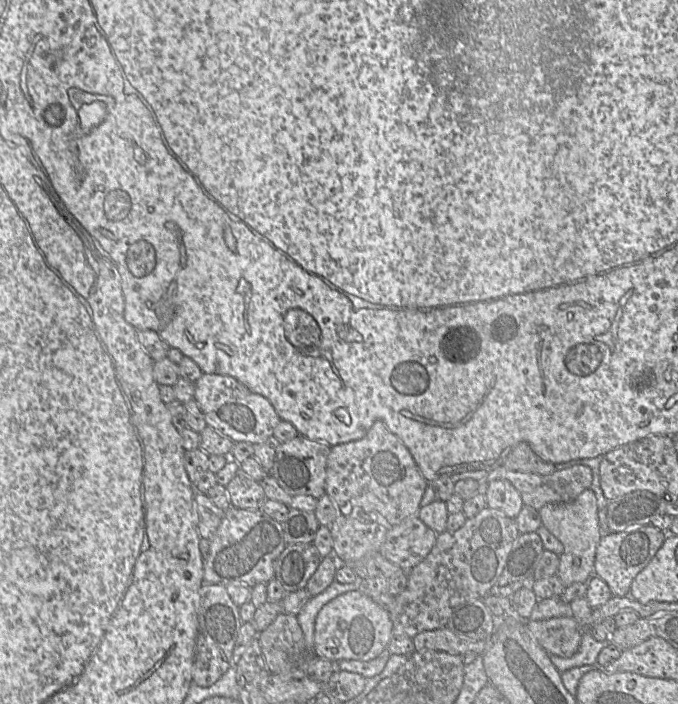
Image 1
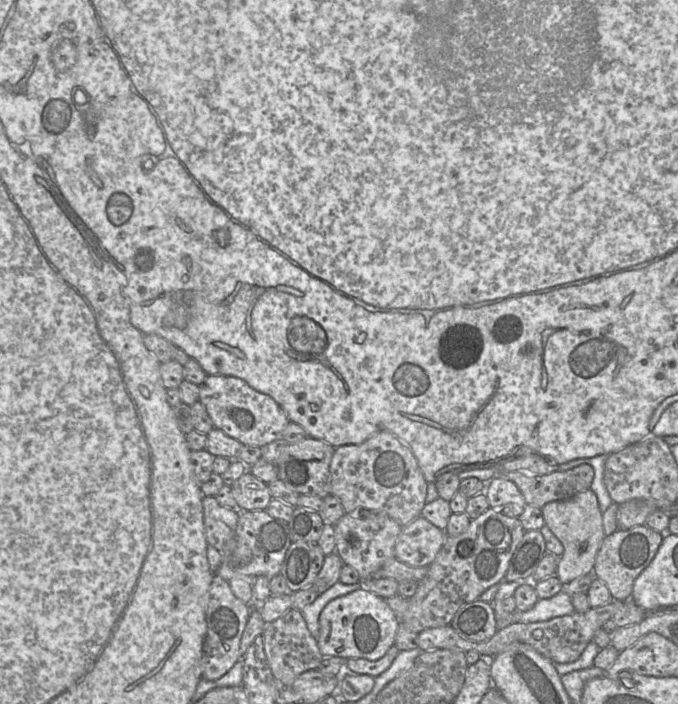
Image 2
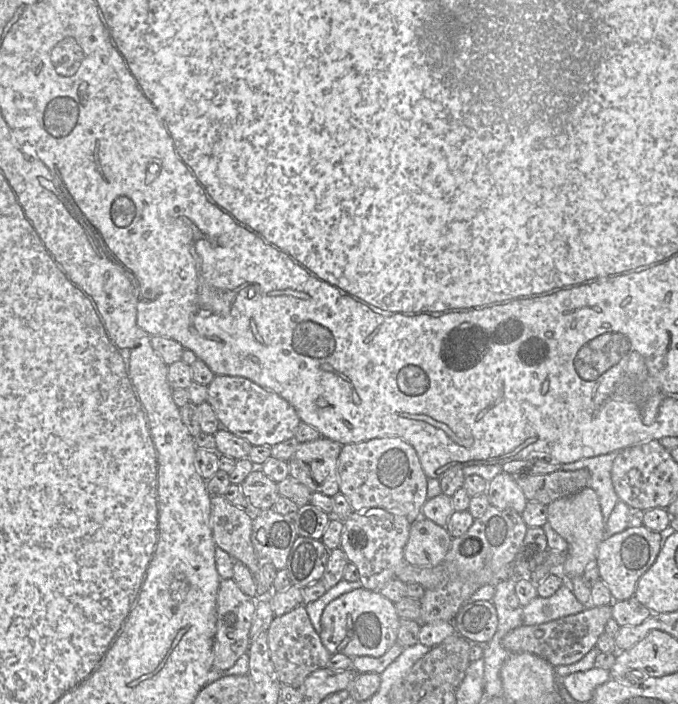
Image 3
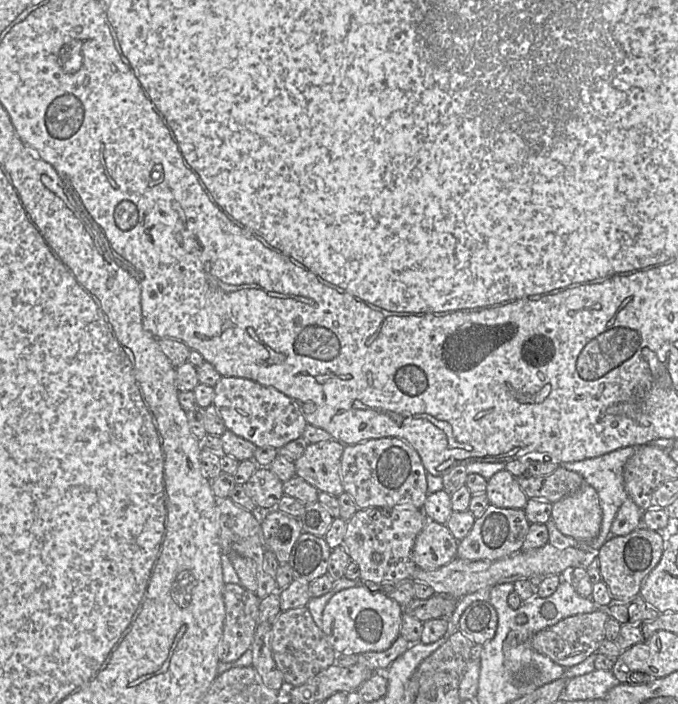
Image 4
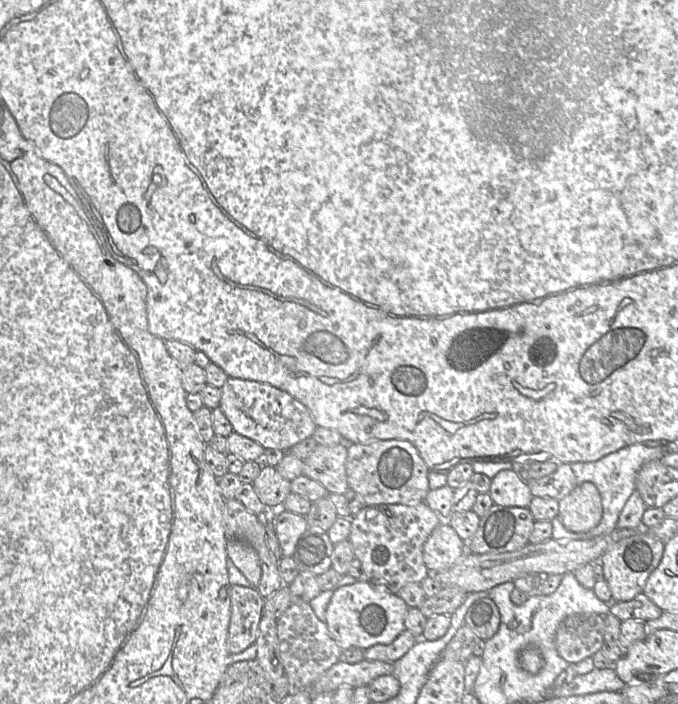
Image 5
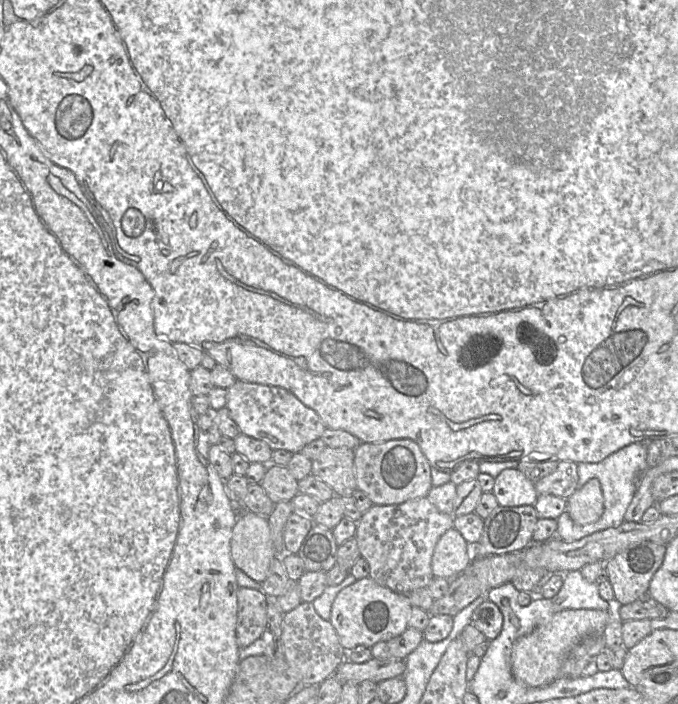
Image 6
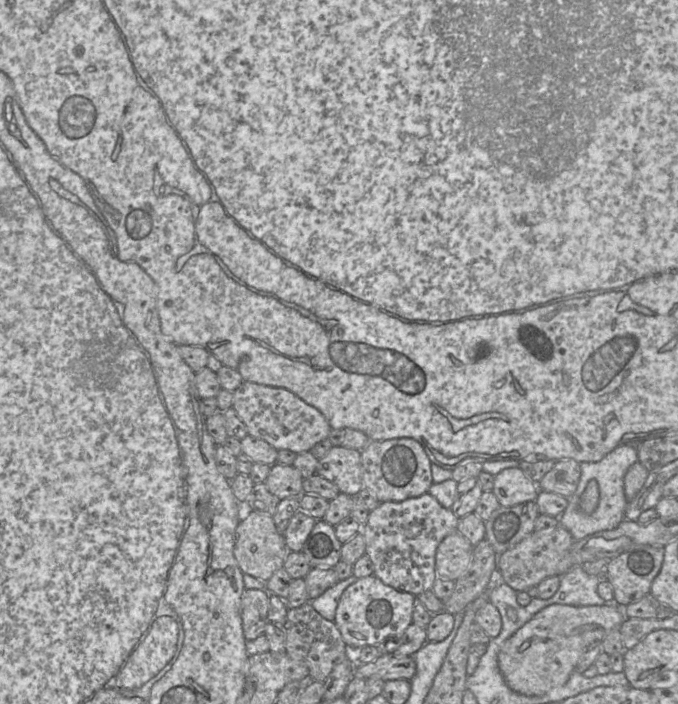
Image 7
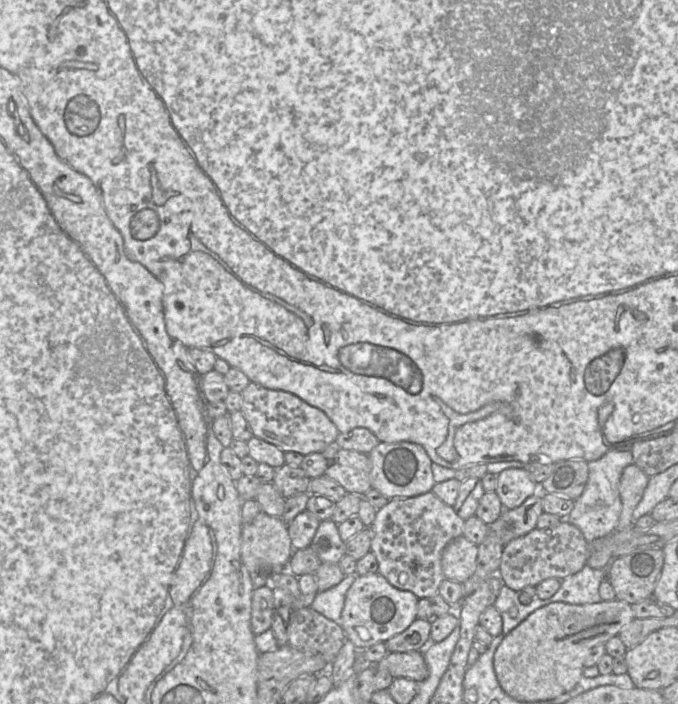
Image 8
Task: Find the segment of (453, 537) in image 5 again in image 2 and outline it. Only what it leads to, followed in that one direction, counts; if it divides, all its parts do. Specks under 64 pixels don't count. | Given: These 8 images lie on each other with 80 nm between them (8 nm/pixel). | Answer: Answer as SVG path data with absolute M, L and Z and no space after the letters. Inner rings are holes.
M422 515L402 526L397 537L394 556L412 567L428 567L446 540L446 532Z

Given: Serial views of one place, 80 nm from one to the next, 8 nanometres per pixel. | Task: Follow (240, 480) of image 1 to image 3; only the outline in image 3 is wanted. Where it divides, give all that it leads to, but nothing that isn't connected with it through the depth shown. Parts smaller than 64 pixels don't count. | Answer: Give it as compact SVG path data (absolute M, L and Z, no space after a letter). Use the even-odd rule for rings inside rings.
M255 467L241 484L242 492L249 502L249 512L271 509L278 497L277 483L269 479L260 467Z

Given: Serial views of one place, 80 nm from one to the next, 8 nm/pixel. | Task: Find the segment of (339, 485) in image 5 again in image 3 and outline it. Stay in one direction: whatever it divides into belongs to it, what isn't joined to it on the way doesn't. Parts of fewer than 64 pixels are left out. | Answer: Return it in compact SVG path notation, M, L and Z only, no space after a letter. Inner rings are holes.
M325 437L299 443L293 456L287 461L289 477L308 487L332 497L340 492L338 483L338 457L341 452L338 442Z

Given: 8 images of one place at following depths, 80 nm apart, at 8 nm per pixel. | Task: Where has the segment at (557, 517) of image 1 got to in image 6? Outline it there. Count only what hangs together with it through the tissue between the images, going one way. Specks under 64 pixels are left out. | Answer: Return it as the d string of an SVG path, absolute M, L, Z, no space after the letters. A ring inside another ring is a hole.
M592 478L566 499L566 512L577 525L596 522L604 512L604 497L598 479Z

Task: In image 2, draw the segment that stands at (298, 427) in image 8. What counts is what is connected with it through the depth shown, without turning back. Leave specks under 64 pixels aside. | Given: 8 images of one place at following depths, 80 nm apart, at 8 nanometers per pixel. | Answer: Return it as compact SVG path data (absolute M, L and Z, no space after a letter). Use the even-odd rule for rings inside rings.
M208 375L199 387L199 401L204 404L214 428L244 445L262 447L282 439L282 432L290 421L271 396L255 390L244 380L233 376Z

